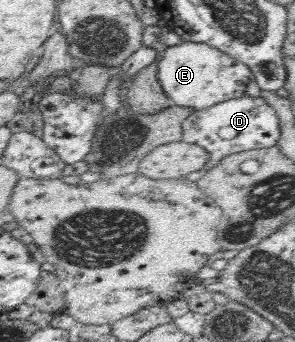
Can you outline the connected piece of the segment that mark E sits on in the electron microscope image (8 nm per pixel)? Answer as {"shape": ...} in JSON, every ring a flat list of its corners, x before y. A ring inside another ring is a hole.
{"shape":[[182,41,178,46,170,46,158,59,156,73,169,102,194,111,234,98,260,97,263,91,258,86,258,77,249,66,204,43]]}

